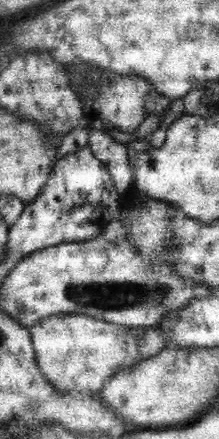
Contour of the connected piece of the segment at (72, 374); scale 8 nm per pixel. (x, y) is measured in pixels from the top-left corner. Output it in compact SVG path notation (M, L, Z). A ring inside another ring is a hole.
M78 313L43 318L30 332L36 365L60 393L99 392L112 376L134 368L166 347L166 335L160 325L123 327Z

